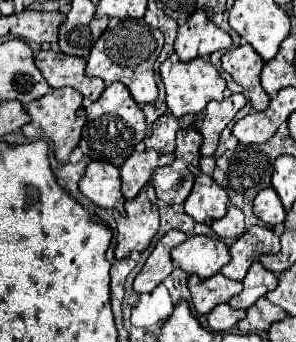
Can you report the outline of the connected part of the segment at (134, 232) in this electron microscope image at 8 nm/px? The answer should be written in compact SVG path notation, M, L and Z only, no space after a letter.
M150 182L136 194L136 198L126 200L124 208L126 216L114 216L118 224L118 246L114 250L114 256L118 260L126 258L132 250L146 250L160 224L158 200Z

